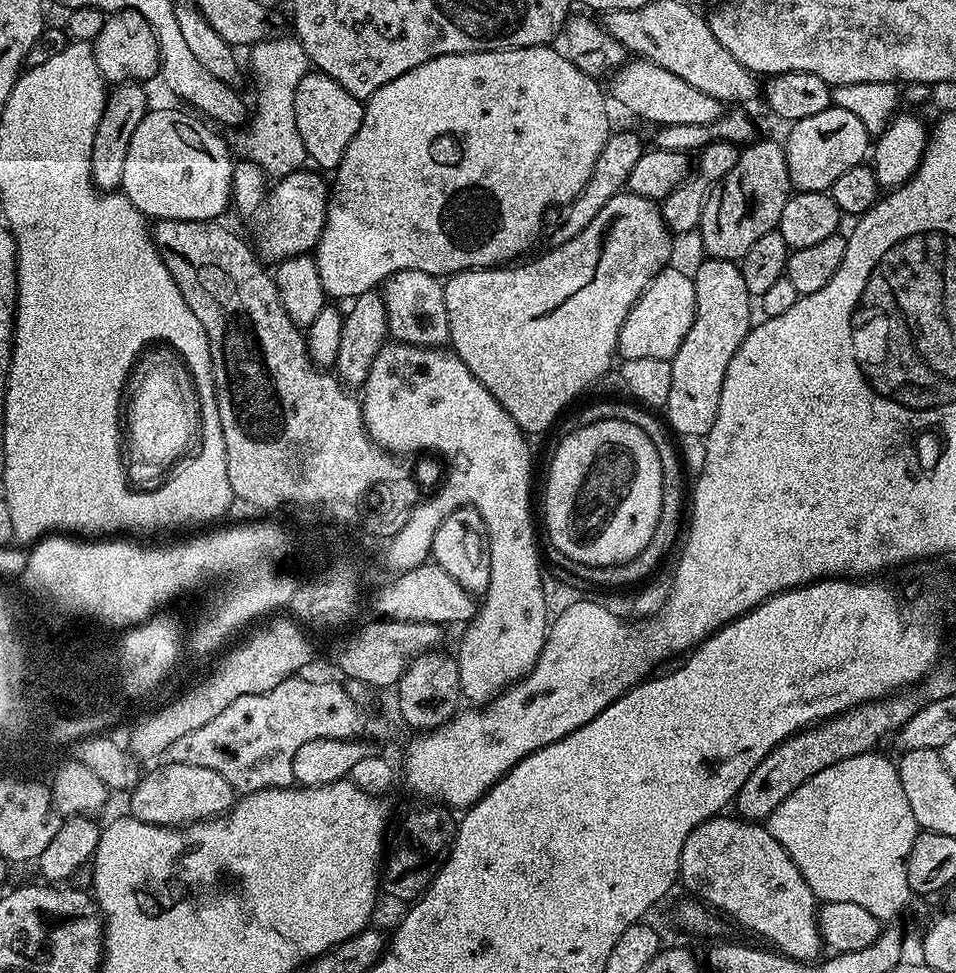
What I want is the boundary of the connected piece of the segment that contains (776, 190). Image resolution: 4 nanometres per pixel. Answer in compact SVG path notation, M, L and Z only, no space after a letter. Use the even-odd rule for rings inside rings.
M761 140L749 143L734 162L732 169L707 193L704 209L700 211L698 237L704 247L703 255L714 260L738 262L762 238L773 231L782 218L782 206L786 206L793 191L786 166L783 143L777 140Z

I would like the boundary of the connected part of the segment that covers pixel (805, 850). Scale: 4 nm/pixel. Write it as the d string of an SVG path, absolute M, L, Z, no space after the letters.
M876 750L863 752L842 762L834 762L834 766L826 766L826 770L794 790L795 796L804 796L804 804L783 801L776 809L780 812L780 820L788 820L788 812L796 812L796 832L782 838L781 846L786 854L790 854L794 866L798 866L802 878L806 878L806 886L810 886L817 901L825 904L850 902L870 910L881 922L892 922L914 900L906 878L906 862L918 829L910 811L910 801L906 799L906 790L902 790L899 767L878 753Z

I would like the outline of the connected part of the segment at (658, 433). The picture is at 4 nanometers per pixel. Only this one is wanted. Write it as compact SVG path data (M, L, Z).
M600 400L597 404L588 404L585 408L578 409L569 418L567 427L574 429L590 426L594 422L602 422L603 420L621 420L622 422L630 422L634 426L638 426L649 436L664 461L664 489L662 490L662 510L658 518L658 526L654 526L654 535L650 537L650 542L646 542L646 550L642 550L642 554L638 554L633 560L625 564L615 564L605 568L591 568L582 562L574 562L569 556L562 554L562 550L551 546L545 547L542 552L542 560L546 565L547 571L554 579L558 579L559 582L564 582L572 587L587 590L587 588L620 588L623 584L636 584L639 580L646 579L659 566L660 559L675 546L676 539L678 539L678 544L682 536L680 515L683 512L685 515L686 512L686 484L684 488L684 472L680 469L680 456L676 453L675 446L672 445L673 437L670 435L669 429L661 421L660 425L652 417L655 415L651 411L645 410L635 403L627 403L615 404L612 400Z

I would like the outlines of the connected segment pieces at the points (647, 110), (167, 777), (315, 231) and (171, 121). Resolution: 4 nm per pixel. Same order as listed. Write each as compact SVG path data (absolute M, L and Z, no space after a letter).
M629 59L627 63L621 64L617 68L611 78L613 78L612 92L610 88L611 99L613 96L626 111L633 112L634 115L641 116L644 120L649 120L654 124L653 126L713 124L722 115L722 105L719 100L710 98L710 94L702 94L702 90L694 90L694 86L690 86L690 82L682 82L682 78L678 78L678 74L670 74L670 70L662 70L662 66L649 60Z
M164 762L161 768L156 768L153 772L145 771L141 775L140 781L127 797L127 811L135 820L147 824L157 824L163 828L187 826L195 824L197 820L210 820L213 816L221 816L232 807L237 796L236 789L215 770L206 770L206 766Z
M301 170L285 177L277 179L267 189L266 195L259 208L254 213L256 219L256 244L254 240L254 251L261 261L279 262L287 260L289 256L302 256L311 253L316 247L317 241L324 229L326 214L328 213L328 198L330 195L329 181L324 181L319 171Z
M154 108L145 111L128 143L120 183L123 195L153 221L215 221L230 208L232 199L234 156L225 137L211 132L195 115L187 116L176 108Z

